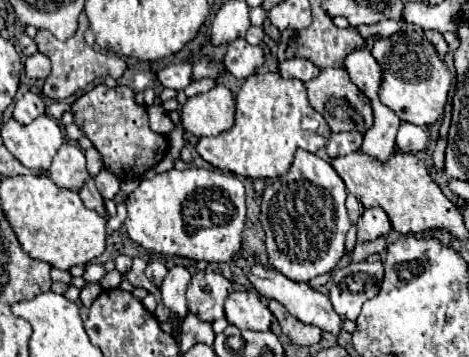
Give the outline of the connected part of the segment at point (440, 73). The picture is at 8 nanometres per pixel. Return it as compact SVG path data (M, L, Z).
M407 26L405 30L389 38L375 40L371 46L371 54L379 62L383 72L379 98L399 116L399 120L429 126L437 122L437 118L441 118L453 78L423 34L417 34L413 28Z

